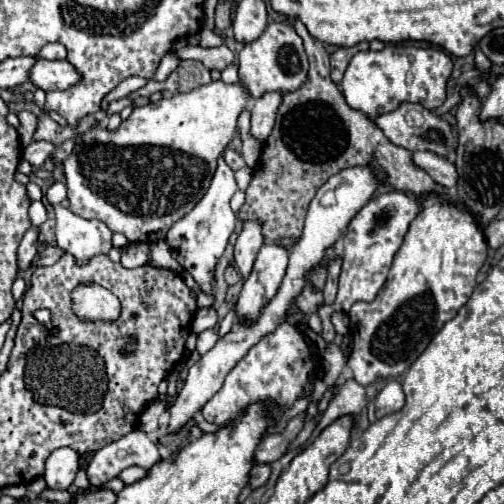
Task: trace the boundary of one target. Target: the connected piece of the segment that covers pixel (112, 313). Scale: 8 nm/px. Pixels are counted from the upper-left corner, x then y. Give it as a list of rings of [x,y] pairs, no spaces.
[[[98,284],[78,286],[72,300],[76,314],[84,320],[116,320],[120,316],[120,300]]]

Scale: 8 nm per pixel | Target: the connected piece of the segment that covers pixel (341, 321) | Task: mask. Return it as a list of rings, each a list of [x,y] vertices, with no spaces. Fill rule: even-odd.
[[[336,312],[336,314],[332,314],[332,324],[334,324],[336,332],[344,336],[344,334],[348,332],[348,326],[350,326],[348,314],[344,314],[344,312]]]

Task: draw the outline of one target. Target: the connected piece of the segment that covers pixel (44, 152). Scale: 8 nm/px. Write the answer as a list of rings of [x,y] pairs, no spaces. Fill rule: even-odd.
[[[32,142],[30,146],[24,148],[22,156],[32,164],[32,166],[42,166],[52,154],[54,154],[56,146],[50,142]]]

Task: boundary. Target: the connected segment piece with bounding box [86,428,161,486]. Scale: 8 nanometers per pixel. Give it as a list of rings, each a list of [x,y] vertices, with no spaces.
[[[136,428],[120,440],[100,448],[88,464],[86,476],[90,486],[100,486],[106,480],[116,478],[128,466],[142,466],[148,470],[158,460],[161,457],[156,444],[140,428]]]

